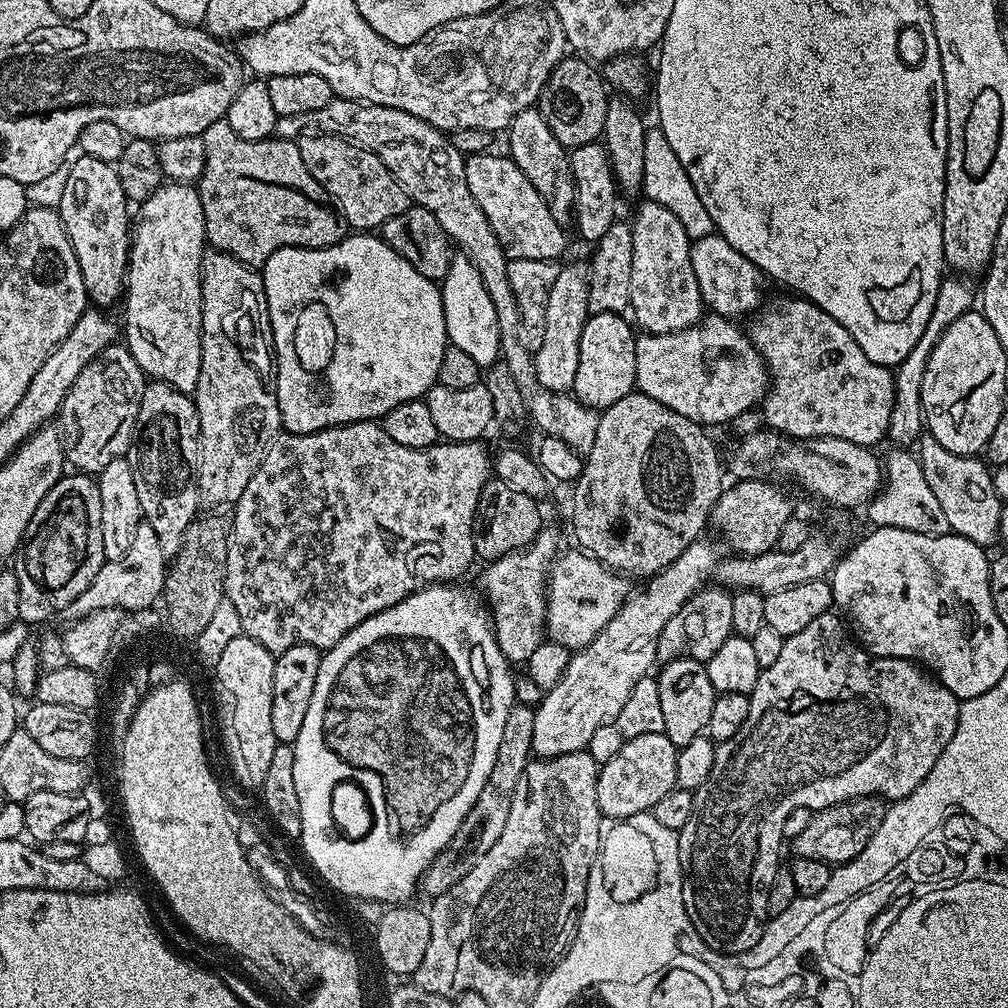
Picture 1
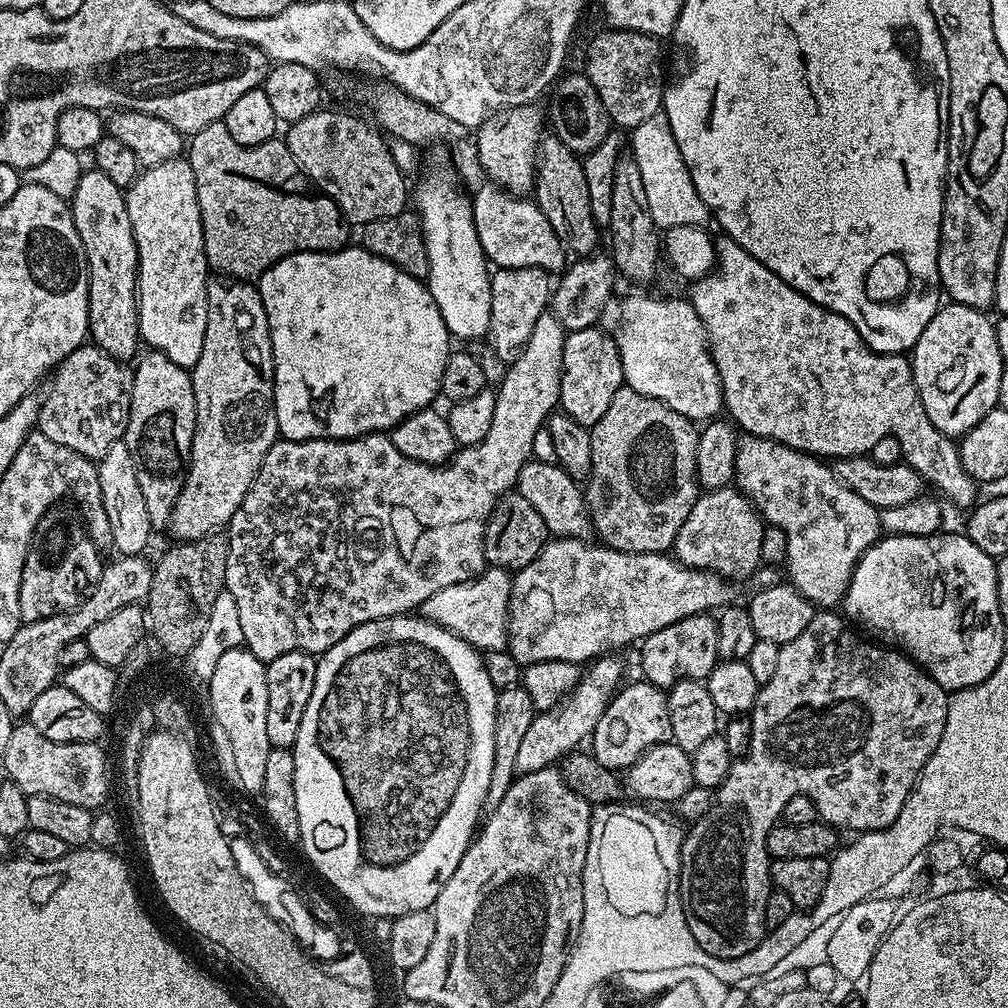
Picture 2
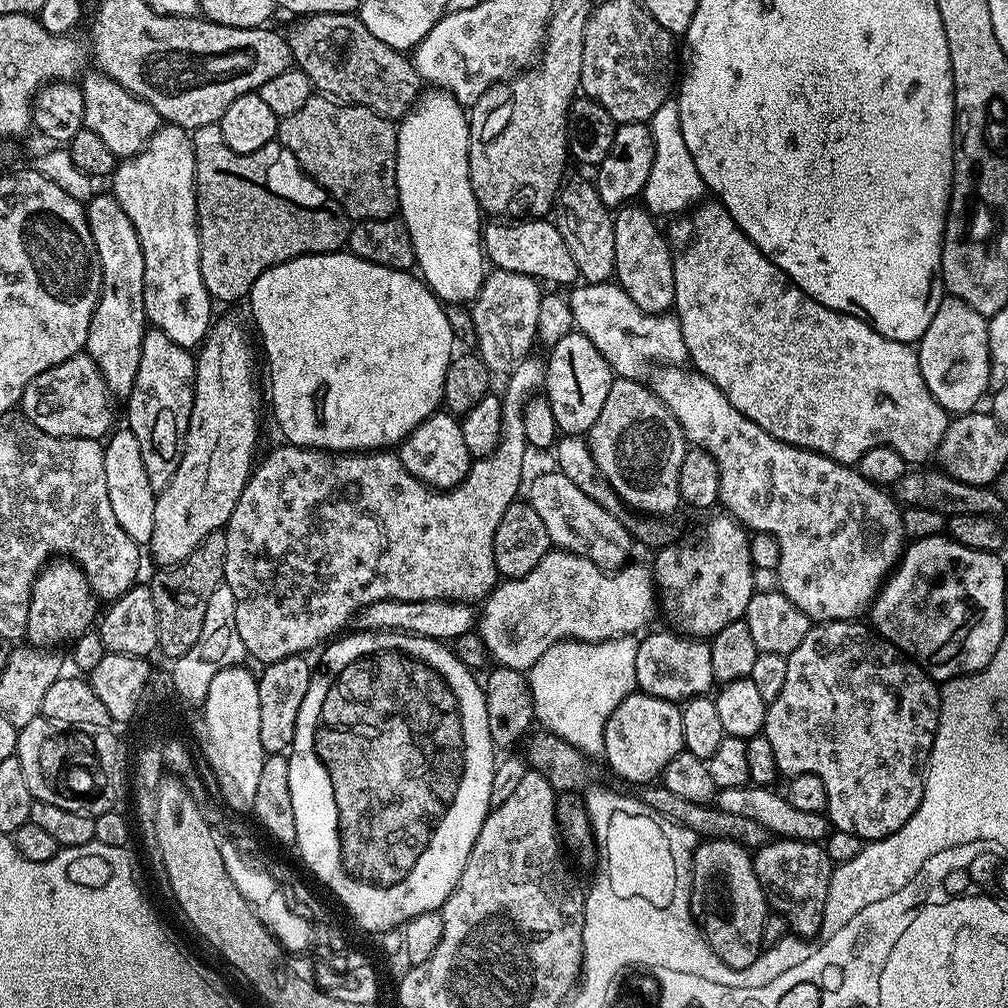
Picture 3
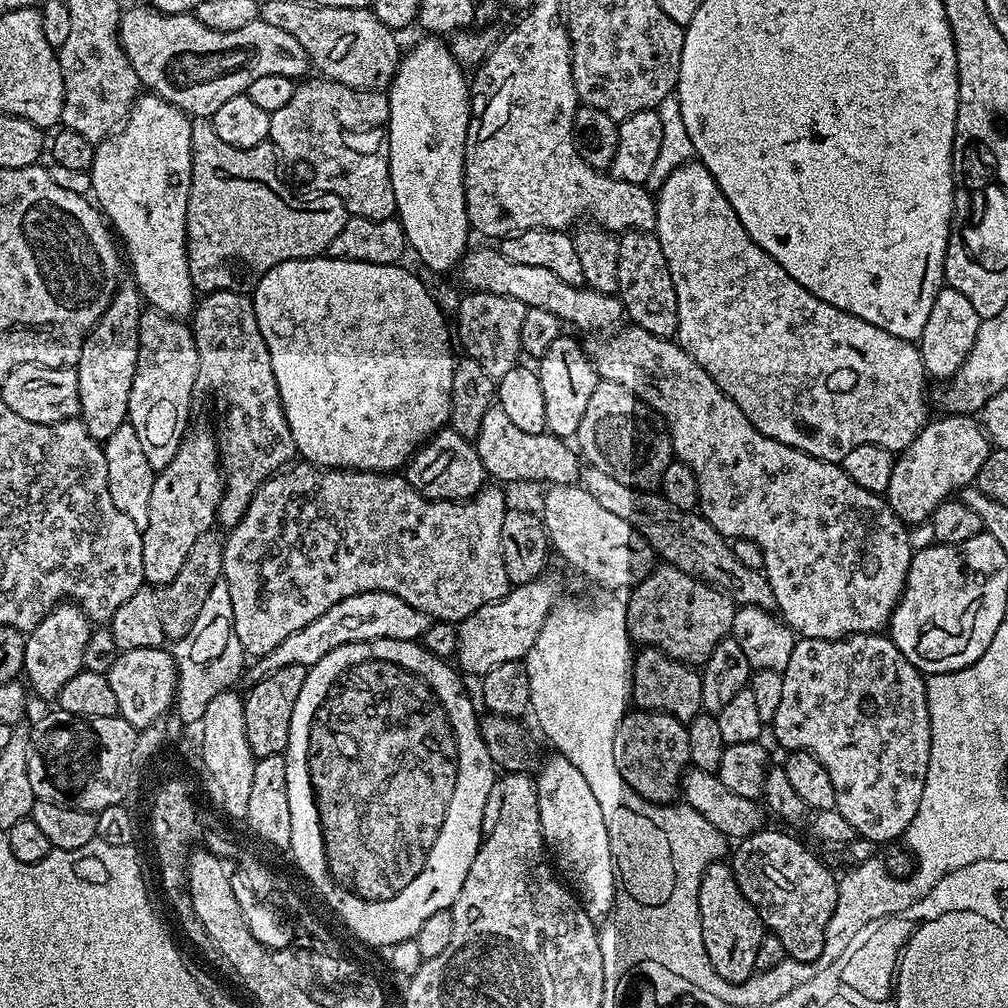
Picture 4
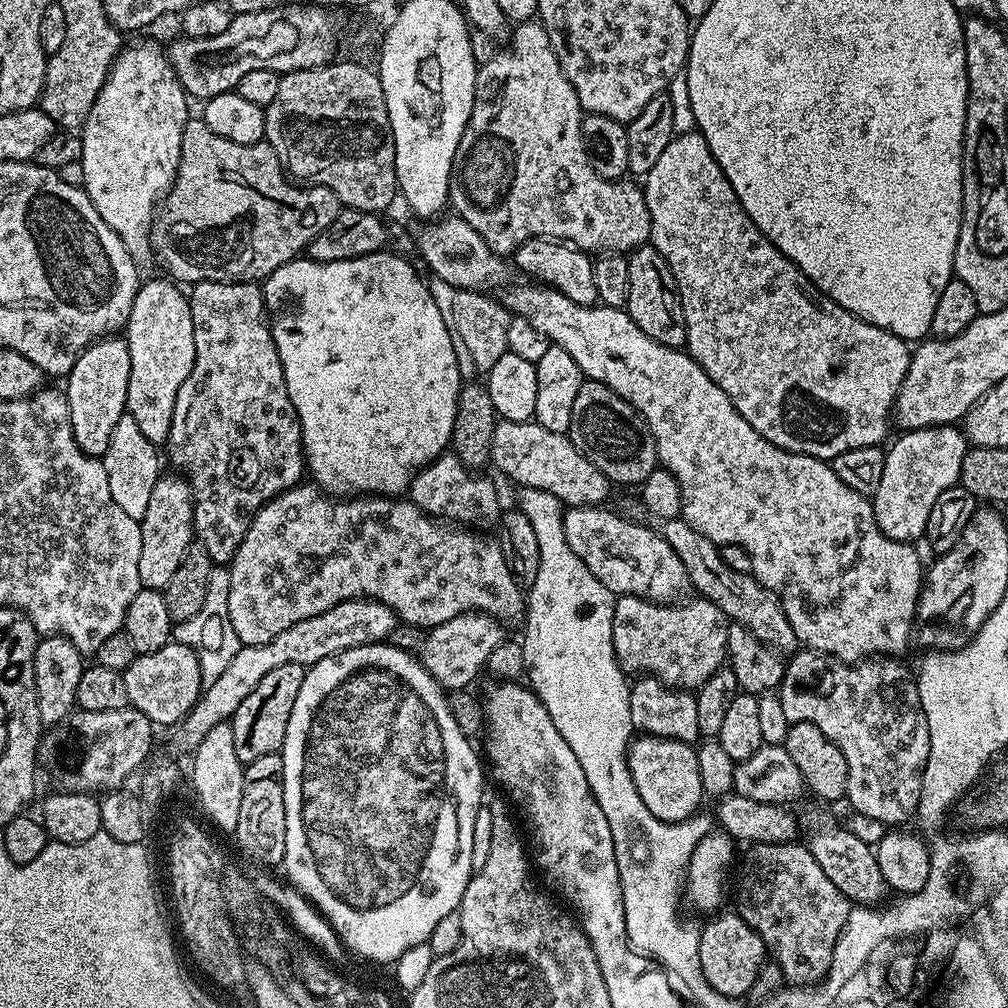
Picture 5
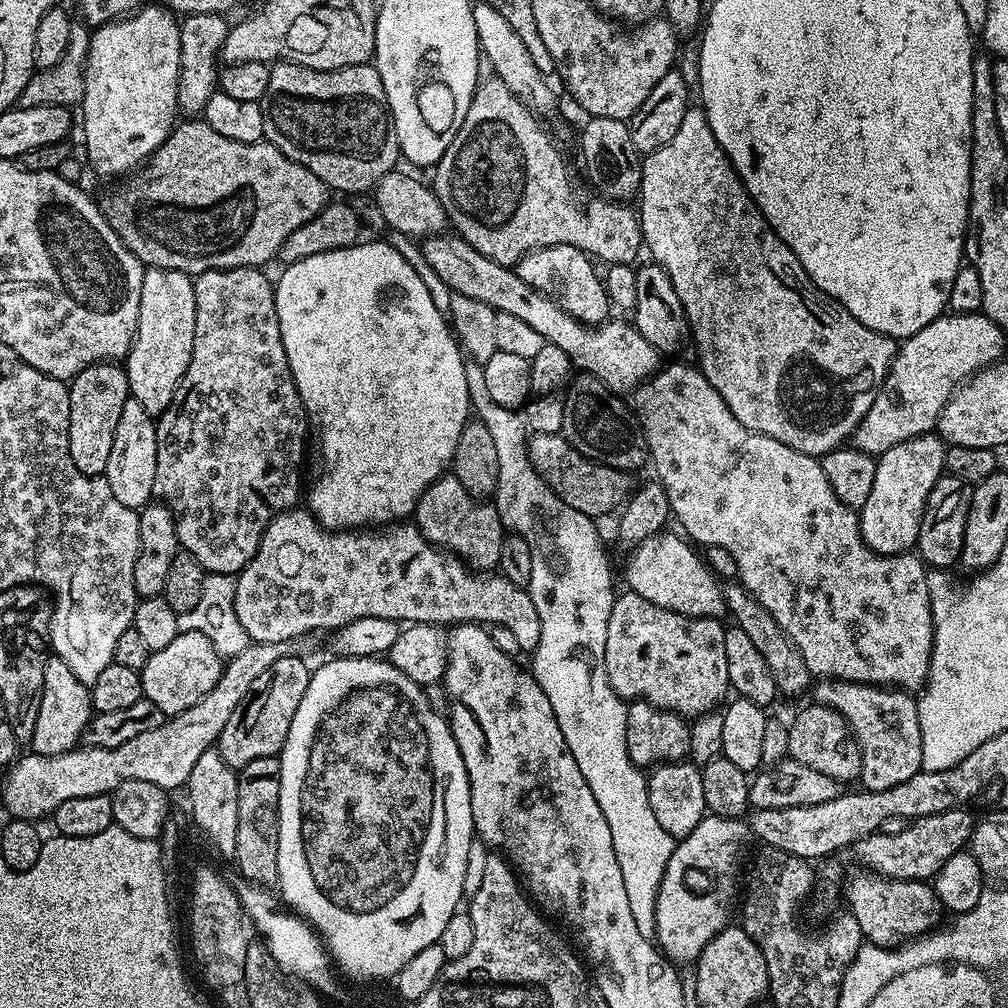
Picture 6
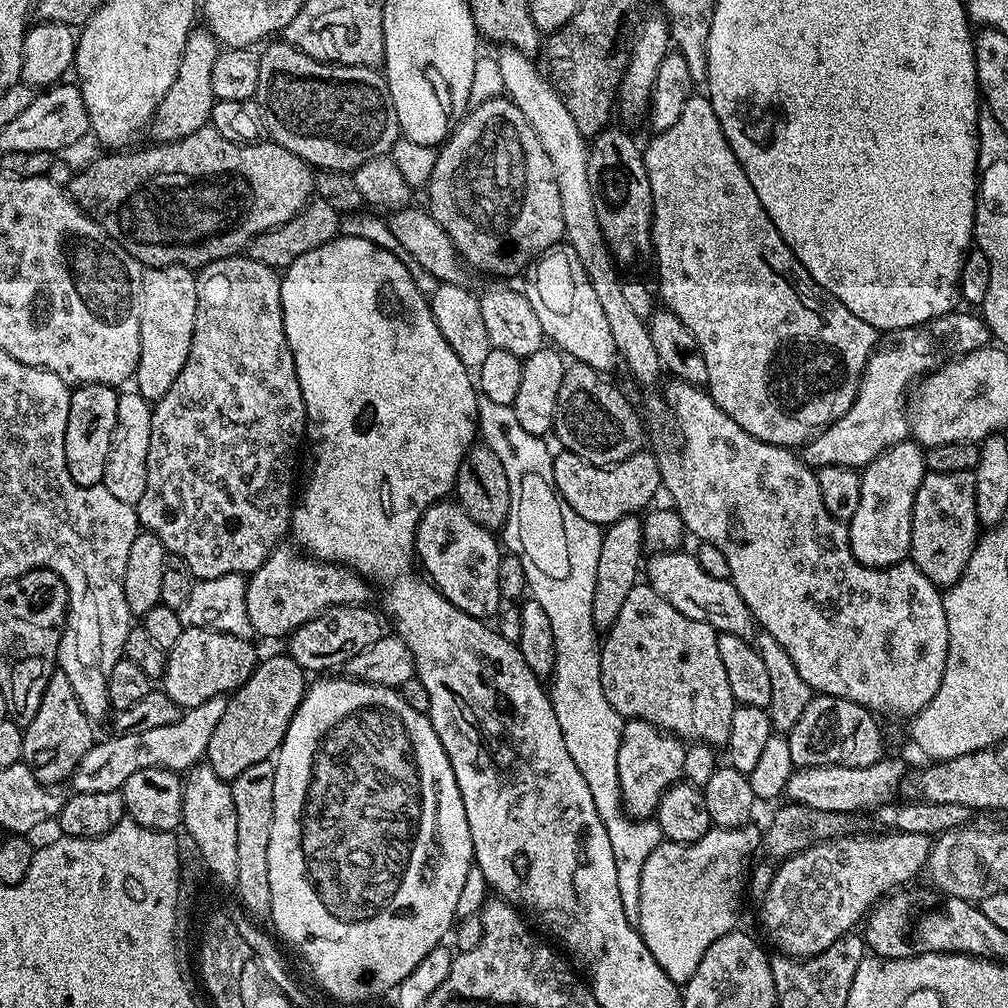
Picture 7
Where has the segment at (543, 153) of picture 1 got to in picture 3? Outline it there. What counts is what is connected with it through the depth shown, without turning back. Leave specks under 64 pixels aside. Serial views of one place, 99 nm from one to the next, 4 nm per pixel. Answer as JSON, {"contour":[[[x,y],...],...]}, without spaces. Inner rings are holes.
{"contour":[[[565,179],[556,194],[554,223],[566,250],[574,257],[580,280],[585,284],[607,284],[613,279],[614,266],[614,216],[598,198],[598,190],[591,179]]]}

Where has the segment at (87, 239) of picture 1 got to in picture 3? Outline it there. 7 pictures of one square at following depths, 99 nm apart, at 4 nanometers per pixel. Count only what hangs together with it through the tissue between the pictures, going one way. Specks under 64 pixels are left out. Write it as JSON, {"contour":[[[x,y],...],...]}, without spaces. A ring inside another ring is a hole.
{"contour":[[[111,194],[93,195],[87,201],[84,216],[90,226],[90,238],[94,238],[94,250],[100,263],[100,297],[96,303],[94,314],[90,318],[90,330],[86,334],[84,347],[86,355],[102,370],[102,378],[106,382],[109,393],[116,398],[126,398],[132,392],[134,378],[138,378],[138,362],[142,358],[142,342],[146,331],[144,315],[144,275],[146,266],[142,258],[142,246],[138,242],[138,234],[134,230],[134,222],[126,218],[126,210]]]}

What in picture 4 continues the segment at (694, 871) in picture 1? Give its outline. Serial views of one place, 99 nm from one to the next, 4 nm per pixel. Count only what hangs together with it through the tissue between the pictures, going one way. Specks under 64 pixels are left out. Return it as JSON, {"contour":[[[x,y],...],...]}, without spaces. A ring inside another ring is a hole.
{"contour":[[[863,632],[840,640],[797,639],[794,654],[786,662],[782,699],[770,721],[770,732],[788,752],[814,754],[834,782],[835,809],[850,822],[862,841],[884,844],[907,833],[918,814],[926,770],[930,762],[932,731],[925,677],[898,650],[891,635]],[[728,862],[709,864],[698,890],[698,914],[702,918],[702,942],[706,942],[706,954],[710,954],[710,966],[726,978],[726,982],[746,982],[756,972],[755,959],[759,943],[766,933],[764,923],[758,918],[758,910],[750,906],[746,894],[738,888],[738,882]]]}

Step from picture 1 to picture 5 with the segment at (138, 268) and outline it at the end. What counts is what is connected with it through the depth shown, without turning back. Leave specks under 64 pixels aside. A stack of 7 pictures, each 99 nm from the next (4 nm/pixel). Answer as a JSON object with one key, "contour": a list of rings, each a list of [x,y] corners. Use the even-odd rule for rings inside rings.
{"contour":[[[144,40],[141,44],[121,47],[106,82],[82,129],[82,174],[84,193],[94,202],[94,210],[102,214],[102,222],[122,238],[126,250],[137,262],[153,255],[152,226],[158,205],[167,196],[176,181],[176,171],[182,154],[182,134],[190,119],[190,97],[180,85],[172,63],[168,60],[165,45]]]}

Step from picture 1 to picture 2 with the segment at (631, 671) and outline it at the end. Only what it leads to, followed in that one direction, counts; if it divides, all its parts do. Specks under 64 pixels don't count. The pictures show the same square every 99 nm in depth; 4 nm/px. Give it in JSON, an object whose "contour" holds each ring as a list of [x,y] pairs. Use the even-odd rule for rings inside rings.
{"contour":[[[605,654],[591,661],[576,687],[556,707],[541,711],[534,722],[530,722],[518,749],[517,773],[551,768],[557,762],[563,761],[568,753],[577,751],[583,745],[580,744],[583,740],[585,743],[591,737],[594,726],[598,726],[598,718],[602,718],[606,706],[622,684],[620,675],[624,668],[612,656],[615,655]]]}

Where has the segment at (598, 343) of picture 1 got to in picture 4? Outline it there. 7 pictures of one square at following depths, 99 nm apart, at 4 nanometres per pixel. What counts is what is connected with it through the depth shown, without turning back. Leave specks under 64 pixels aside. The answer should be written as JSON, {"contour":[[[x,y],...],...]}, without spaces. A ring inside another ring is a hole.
{"contour":[[[568,334],[560,335],[546,350],[546,354],[539,357],[538,371],[542,382],[542,398],[546,402],[546,429],[551,435],[561,438],[575,437],[578,426],[582,423],[582,414],[590,402],[590,394],[594,394],[594,386],[598,383],[596,368],[592,365],[591,359],[583,343],[579,344],[574,337]]]}

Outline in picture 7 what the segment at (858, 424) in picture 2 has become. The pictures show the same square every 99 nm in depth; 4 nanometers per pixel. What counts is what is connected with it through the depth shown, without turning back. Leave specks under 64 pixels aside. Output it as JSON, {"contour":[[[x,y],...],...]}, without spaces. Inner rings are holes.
{"contour":[[[694,94],[686,102],[686,107],[682,109],[682,115],[678,117],[678,122],[670,126],[670,130],[655,133],[651,137],[653,140],[643,145],[644,165],[646,174],[650,178],[650,192],[652,194],[652,252],[656,256],[656,272],[660,275],[660,290],[658,296],[663,307],[668,308],[694,334],[698,339],[698,346],[702,349],[702,356],[706,363],[707,391],[714,398],[715,404],[730,418],[737,422],[742,430],[746,430],[751,436],[757,437],[759,441],[764,441],[770,445],[780,447],[798,448],[806,444],[817,432],[825,430],[834,421],[842,416],[853,405],[854,398],[860,384],[860,378],[864,372],[864,367],[869,356],[872,355],[878,344],[878,330],[870,326],[870,322],[862,322],[858,314],[850,314],[834,294],[830,294],[802,266],[802,262],[786,246],[782,234],[770,222],[770,214],[758,202],[758,194],[754,194],[754,186],[750,186],[750,178],[746,178],[746,170],[738,162],[722,126],[718,122],[718,114],[714,114],[714,106],[709,102],[707,95]],[[790,336],[818,336],[830,344],[778,344],[784,338]]]}

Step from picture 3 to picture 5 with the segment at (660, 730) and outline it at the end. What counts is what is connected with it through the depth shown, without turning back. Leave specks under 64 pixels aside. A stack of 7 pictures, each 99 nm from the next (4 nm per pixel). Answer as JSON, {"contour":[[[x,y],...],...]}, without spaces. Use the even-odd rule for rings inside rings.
{"contour":[[[640,734],[629,743],[628,769],[638,790],[638,798],[654,818],[662,822],[682,822],[701,811],[700,803],[706,800],[702,778],[698,771],[698,754],[693,745],[674,738]]]}

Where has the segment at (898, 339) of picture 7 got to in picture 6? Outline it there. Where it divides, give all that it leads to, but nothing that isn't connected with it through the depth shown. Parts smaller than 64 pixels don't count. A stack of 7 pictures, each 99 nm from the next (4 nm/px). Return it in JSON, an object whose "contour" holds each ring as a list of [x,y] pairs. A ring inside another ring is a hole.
{"contour":[[[957,312],[939,316],[932,320],[930,326],[922,326],[918,334],[908,337],[896,349],[896,356],[892,365],[888,367],[887,376],[883,377],[879,385],[879,392],[874,398],[870,410],[866,411],[856,431],[852,433],[851,443],[863,452],[871,456],[879,457],[890,446],[898,446],[898,442],[906,442],[915,436],[929,435],[935,429],[944,413],[946,402],[952,397],[953,392],[976,372],[983,368],[989,368],[991,364],[997,363],[1004,352],[1005,329],[1000,328],[995,322],[980,312]]]}

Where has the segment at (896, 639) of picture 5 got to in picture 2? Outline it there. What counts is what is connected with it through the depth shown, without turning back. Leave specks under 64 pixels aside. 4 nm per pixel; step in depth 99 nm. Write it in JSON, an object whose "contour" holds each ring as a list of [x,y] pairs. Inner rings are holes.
{"contour":[[[745,435],[737,446],[734,484],[768,524],[786,530],[786,569],[790,583],[817,609],[832,610],[848,593],[850,580],[862,554],[881,539],[882,529],[878,509],[870,506],[866,498],[854,494],[854,490],[850,490],[850,486],[842,483],[835,471],[824,464],[827,463],[821,457],[799,452],[777,440]]]}

